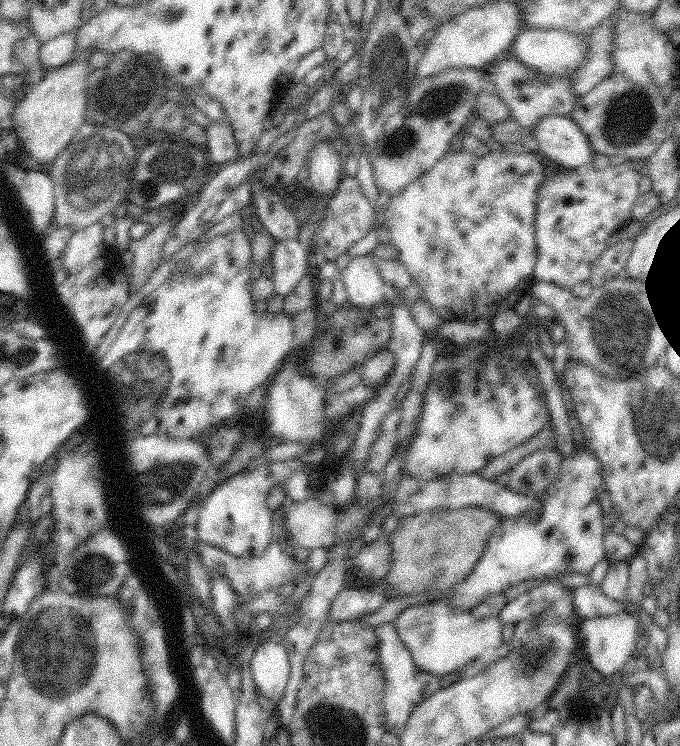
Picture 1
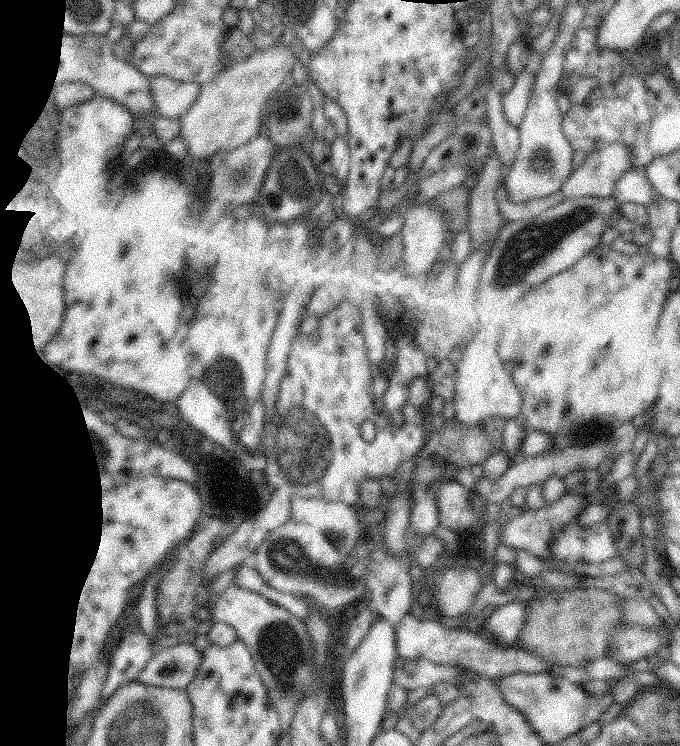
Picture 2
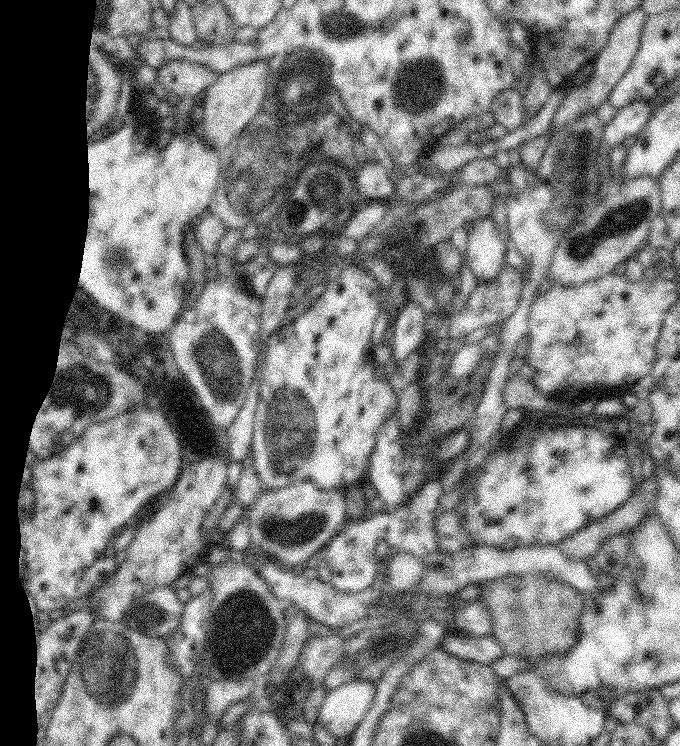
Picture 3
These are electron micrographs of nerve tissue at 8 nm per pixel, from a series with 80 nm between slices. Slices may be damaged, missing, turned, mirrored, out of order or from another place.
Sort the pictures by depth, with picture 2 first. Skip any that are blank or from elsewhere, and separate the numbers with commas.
2, 1, 3

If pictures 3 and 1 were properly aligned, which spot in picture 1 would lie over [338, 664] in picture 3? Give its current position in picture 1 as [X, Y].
[252, 629]

